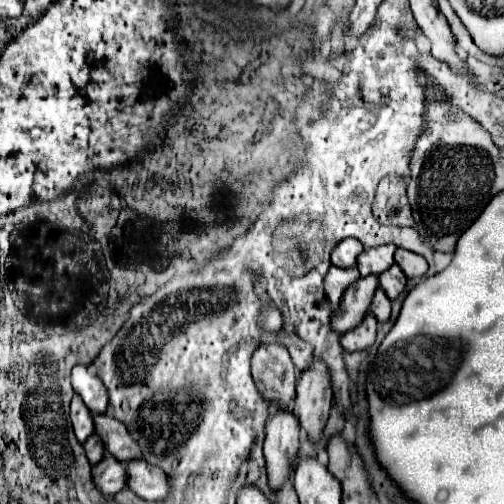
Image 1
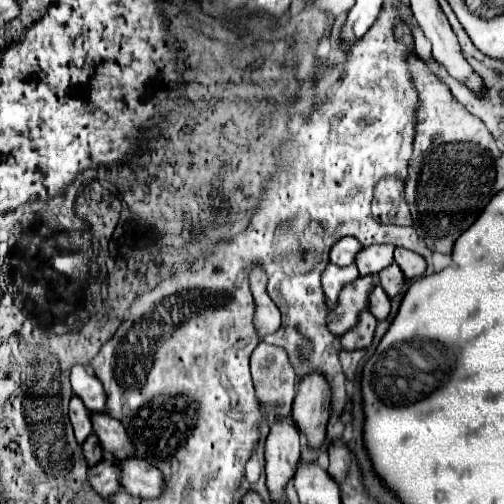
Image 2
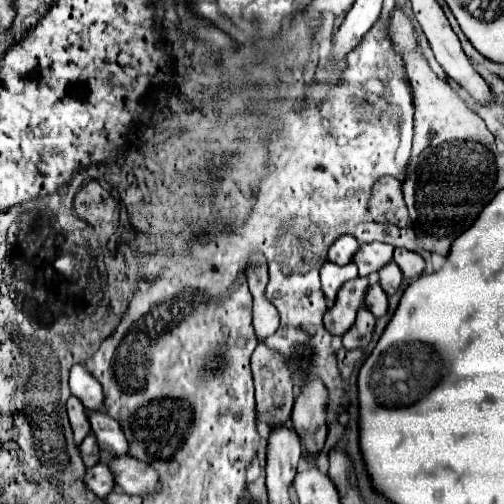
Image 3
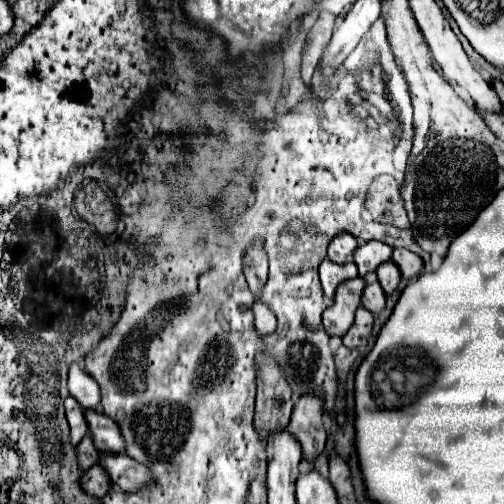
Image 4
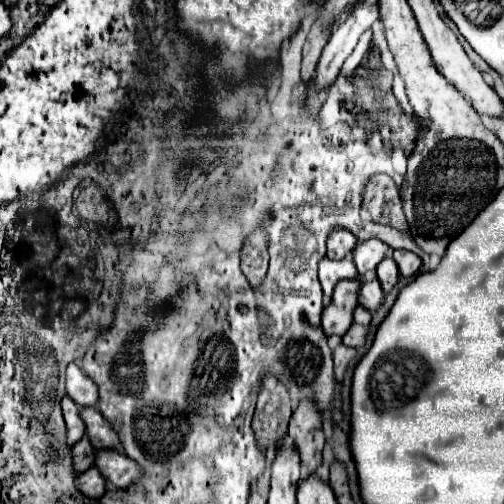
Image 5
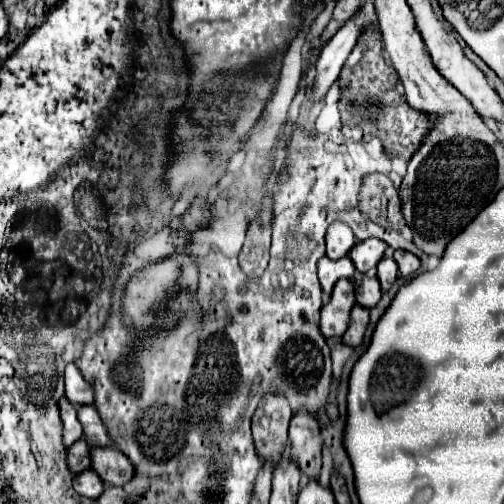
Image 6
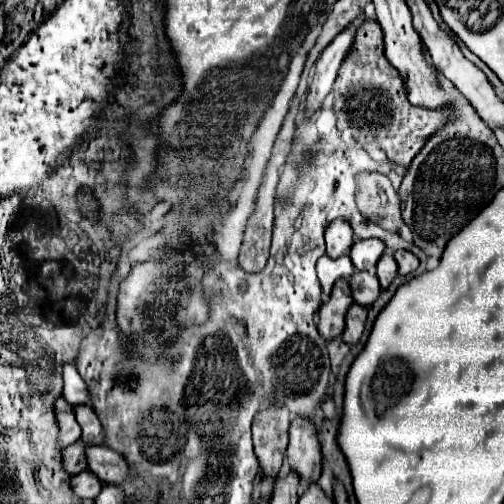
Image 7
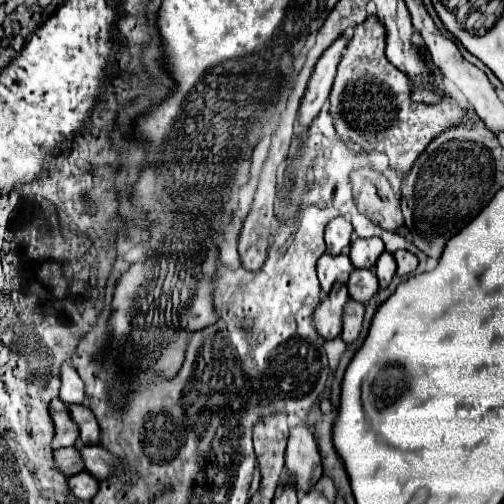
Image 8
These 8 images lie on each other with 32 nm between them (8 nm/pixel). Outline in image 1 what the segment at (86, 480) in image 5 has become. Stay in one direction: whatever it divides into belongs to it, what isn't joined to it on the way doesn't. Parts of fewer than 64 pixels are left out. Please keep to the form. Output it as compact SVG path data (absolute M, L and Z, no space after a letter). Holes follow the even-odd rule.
M106 456L100 460L100 464L94 466L92 476L96 478L96 484L106 494L118 494L122 488L128 486L128 472L122 462L118 462L114 456Z

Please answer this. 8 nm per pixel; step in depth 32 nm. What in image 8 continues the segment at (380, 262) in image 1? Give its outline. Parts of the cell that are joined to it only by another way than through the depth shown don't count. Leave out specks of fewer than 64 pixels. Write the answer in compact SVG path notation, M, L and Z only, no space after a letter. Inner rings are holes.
M356 238L350 246L350 260L356 268L372 268L382 252L384 242L380 238Z

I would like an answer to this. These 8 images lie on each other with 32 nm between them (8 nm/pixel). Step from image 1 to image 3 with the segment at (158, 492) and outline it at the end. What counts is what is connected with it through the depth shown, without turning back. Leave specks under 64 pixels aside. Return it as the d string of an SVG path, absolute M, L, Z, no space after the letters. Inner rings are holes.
M124 456L124 458L112 458L108 464L116 476L118 488L124 490L126 494L146 496L154 494L160 488L158 472L146 462Z

